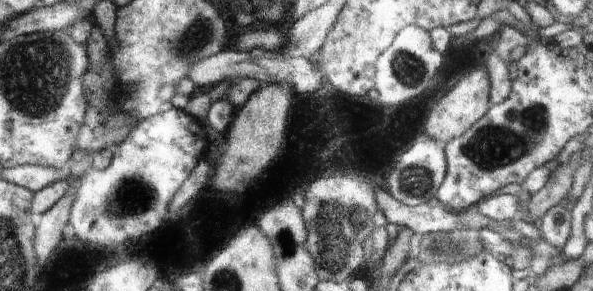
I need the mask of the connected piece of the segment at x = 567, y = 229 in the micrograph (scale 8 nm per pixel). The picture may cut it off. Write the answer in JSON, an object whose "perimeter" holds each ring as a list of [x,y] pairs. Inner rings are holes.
{"perimeter":[[[560,204],[550,208],[540,220],[541,238],[556,248],[563,248],[571,233],[571,222],[568,206]]]}

